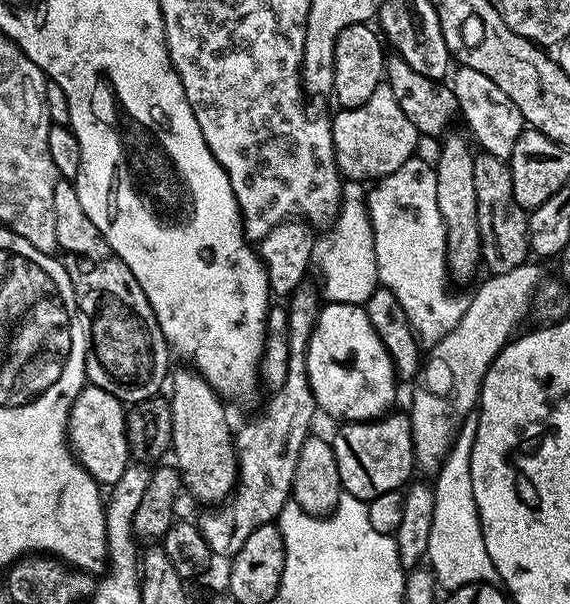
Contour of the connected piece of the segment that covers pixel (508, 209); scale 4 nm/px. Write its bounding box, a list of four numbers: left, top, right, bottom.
[473,151,530,275]

